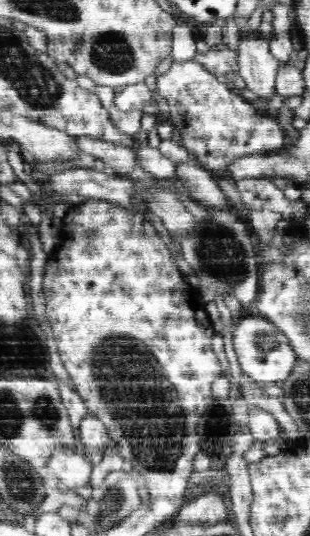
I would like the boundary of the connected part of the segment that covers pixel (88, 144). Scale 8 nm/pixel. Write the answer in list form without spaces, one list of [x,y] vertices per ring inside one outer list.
[[[83,135],[75,139],[79,142],[79,152],[91,154],[95,159],[103,160],[106,166],[113,168],[115,174],[127,177],[133,172],[137,155],[131,148]]]

